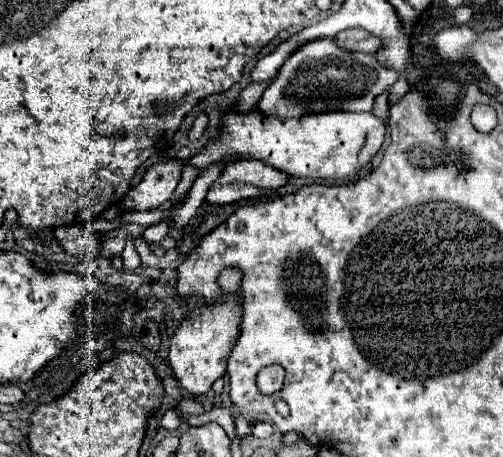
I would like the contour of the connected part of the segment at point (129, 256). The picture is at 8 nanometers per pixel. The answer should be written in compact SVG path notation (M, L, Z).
M131 238L127 240L127 246L125 246L121 258L123 258L123 266L125 266L125 270L137 270L137 268L141 266L139 254L135 252L135 248L133 248L133 240L131 240Z

